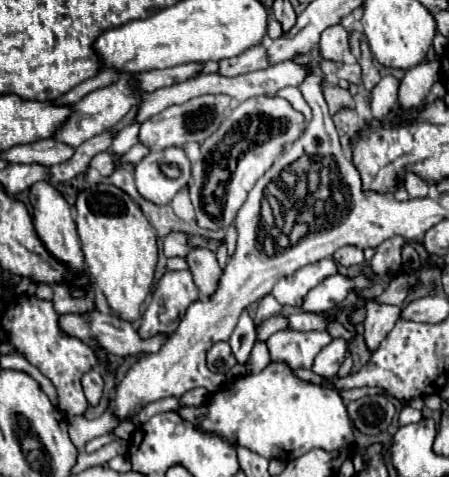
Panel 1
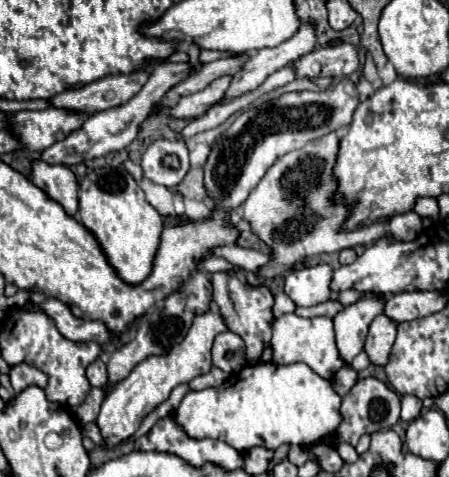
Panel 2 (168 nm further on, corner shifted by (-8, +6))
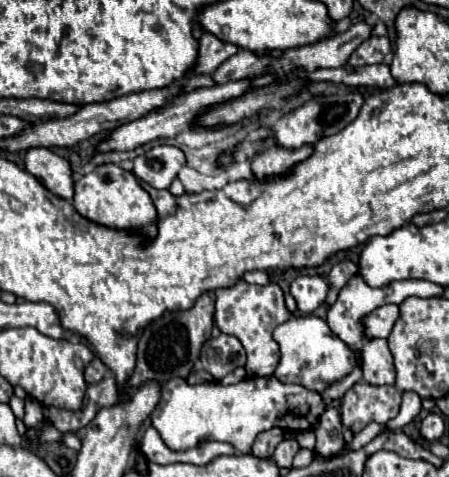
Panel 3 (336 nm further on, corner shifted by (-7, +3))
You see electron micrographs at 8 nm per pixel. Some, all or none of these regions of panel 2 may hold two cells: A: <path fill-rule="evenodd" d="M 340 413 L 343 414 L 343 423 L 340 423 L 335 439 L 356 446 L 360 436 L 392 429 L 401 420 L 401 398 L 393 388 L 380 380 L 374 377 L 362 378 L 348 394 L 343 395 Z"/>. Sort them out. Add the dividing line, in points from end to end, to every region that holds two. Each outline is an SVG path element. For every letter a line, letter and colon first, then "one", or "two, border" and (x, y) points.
A: one

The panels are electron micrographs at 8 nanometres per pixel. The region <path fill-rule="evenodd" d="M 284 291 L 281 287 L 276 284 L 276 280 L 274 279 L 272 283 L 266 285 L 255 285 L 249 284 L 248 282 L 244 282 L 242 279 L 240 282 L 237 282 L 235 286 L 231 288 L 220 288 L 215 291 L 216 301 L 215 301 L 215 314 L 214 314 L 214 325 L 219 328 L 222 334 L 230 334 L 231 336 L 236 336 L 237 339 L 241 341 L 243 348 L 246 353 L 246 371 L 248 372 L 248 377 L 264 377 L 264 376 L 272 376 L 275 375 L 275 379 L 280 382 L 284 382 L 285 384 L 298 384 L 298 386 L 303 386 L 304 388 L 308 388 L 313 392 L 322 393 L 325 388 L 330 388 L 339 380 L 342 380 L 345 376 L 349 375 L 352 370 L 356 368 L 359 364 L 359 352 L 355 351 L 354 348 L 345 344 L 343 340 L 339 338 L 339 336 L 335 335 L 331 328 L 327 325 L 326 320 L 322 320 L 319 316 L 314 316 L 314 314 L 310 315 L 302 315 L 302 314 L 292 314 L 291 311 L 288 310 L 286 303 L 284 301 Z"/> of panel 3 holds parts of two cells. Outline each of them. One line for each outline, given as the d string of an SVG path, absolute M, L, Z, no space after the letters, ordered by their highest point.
M242 279L231 288L220 288L215 291L215 314L214 325L219 328L222 334L230 334L236 336L241 341L246 353L246 371L248 377L264 377L274 375L276 367L281 359L280 346L274 339L273 332L275 327L283 324L291 318L291 311L288 310L284 301L284 291L276 284L274 279L272 283L266 285L255 285L244 282Z
M293 314L289 320L275 327L274 339L280 346L281 359L275 379L285 384L298 384L313 392L322 393L349 375L359 364L359 352L345 344L319 316Z

